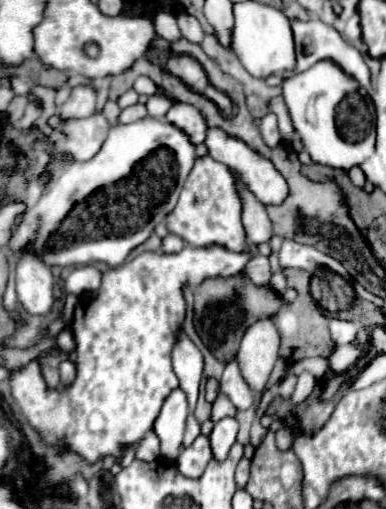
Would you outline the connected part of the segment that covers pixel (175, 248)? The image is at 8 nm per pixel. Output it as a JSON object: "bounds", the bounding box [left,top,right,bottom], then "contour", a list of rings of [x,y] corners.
{"bounds":[161,234,183,252],"contour":[[[167,234],[163,238],[163,244],[161,244],[161,252],[179,252],[183,248],[183,240],[179,236],[173,236],[173,234]]]}

